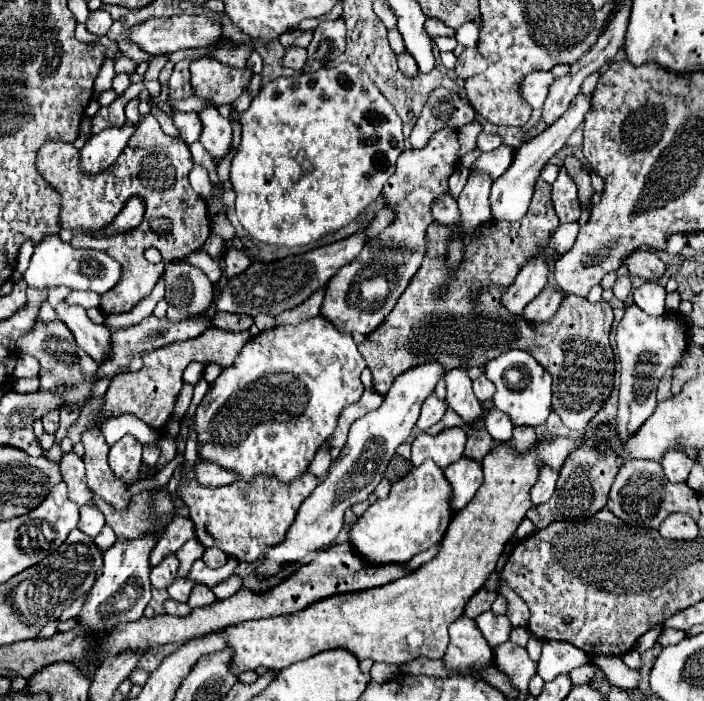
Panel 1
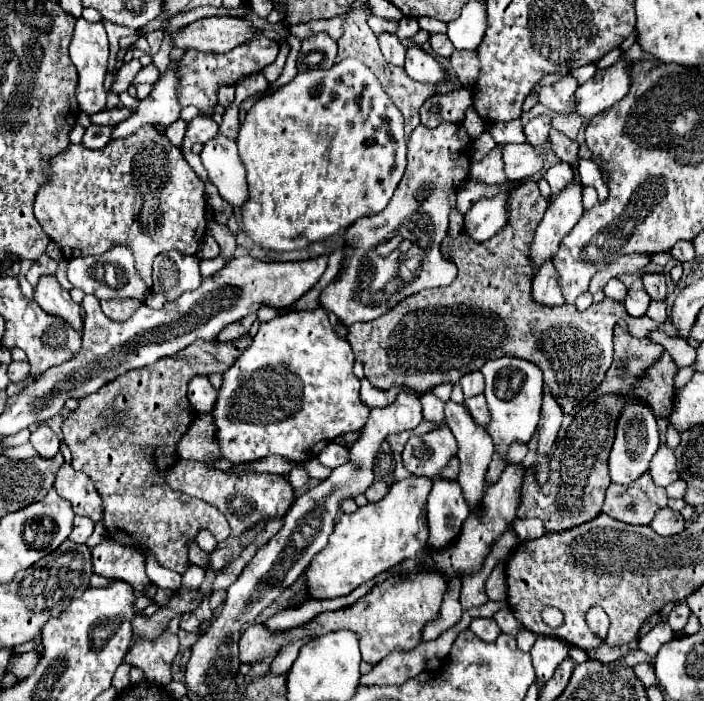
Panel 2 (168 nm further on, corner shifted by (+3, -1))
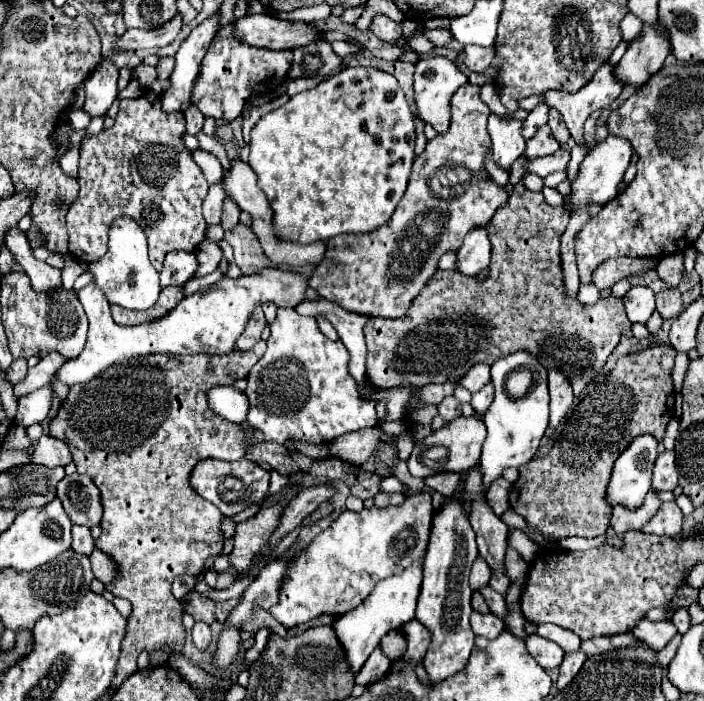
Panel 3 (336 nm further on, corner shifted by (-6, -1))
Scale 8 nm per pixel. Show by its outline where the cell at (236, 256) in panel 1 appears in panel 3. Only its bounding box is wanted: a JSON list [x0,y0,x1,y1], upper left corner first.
[220,197,240,231]

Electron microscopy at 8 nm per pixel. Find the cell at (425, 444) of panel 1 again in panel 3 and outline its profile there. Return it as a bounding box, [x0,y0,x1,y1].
[408,415,486,477]

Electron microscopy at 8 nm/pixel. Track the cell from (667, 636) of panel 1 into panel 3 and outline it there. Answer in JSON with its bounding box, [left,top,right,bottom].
[630,619,676,651]

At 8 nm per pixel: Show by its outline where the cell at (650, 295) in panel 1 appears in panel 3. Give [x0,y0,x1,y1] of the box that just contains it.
[624,287,654,323]

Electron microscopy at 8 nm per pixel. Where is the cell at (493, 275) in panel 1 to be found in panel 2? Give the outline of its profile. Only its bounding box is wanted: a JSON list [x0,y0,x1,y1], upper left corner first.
[347,179,627,413]

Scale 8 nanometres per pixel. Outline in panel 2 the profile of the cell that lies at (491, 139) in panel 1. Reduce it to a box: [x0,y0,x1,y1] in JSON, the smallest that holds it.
[489,121,525,145]

